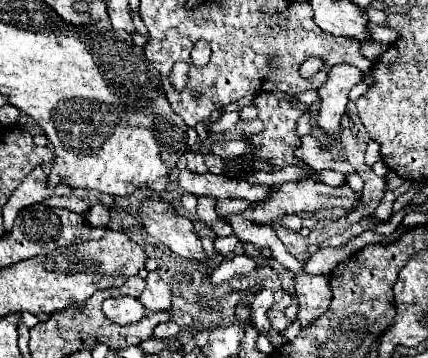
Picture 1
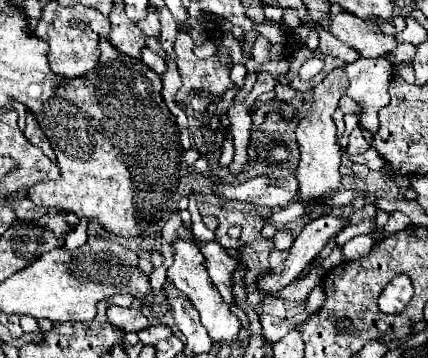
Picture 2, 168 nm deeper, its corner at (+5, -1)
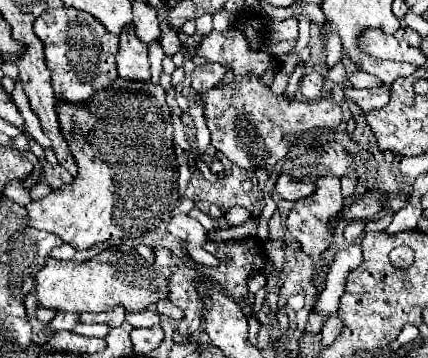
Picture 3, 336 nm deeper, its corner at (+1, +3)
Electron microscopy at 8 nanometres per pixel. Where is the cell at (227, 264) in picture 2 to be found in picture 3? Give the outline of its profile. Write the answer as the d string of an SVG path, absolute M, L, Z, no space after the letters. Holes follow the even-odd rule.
M179 214L179 216L171 218L167 230L185 242L185 248L195 264L215 268L221 262L203 248L207 242L207 230L197 220L189 218L187 214Z

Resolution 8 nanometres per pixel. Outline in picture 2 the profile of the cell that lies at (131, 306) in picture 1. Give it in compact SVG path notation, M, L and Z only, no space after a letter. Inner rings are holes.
M109 306L107 318L109 318L109 322L111 322L113 326L117 326L119 330L125 330L125 332L141 332L141 330L149 328L147 318L145 318L143 312L137 310L137 308Z

